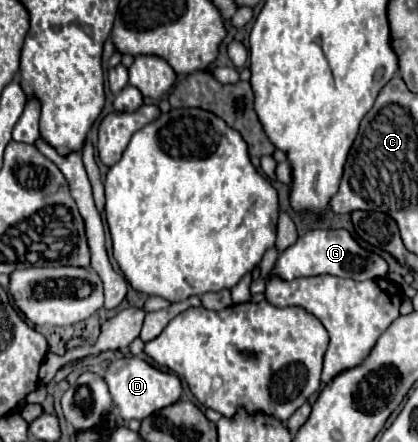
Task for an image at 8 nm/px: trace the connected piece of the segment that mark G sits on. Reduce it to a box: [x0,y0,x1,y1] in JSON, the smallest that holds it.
[273,230,389,280]

